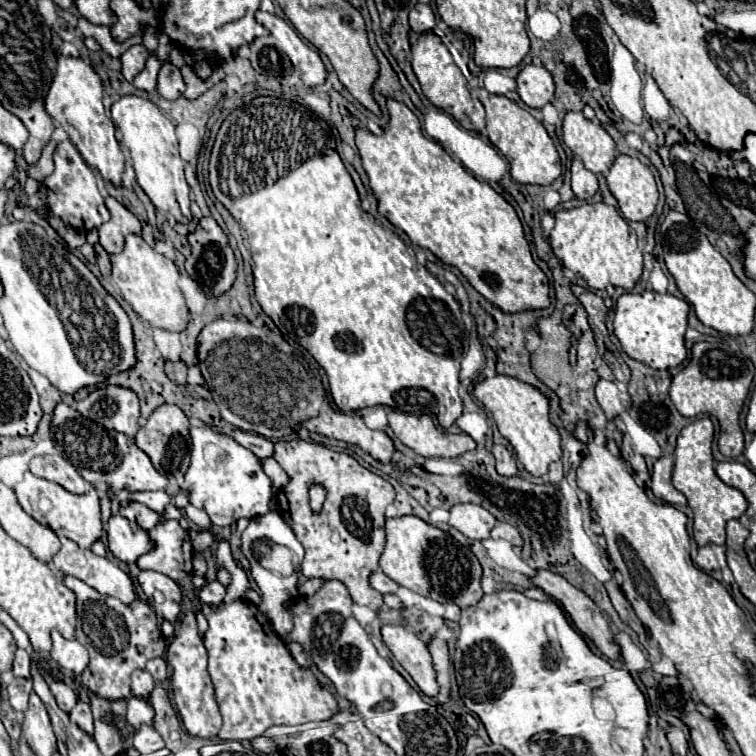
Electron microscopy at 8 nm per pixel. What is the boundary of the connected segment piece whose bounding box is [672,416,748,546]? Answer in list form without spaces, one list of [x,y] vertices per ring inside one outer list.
[[[708,416],[688,424],[678,434],[676,446],[676,462],[672,472],[672,484],[688,498],[688,506],[694,512],[694,540],[698,546],[704,544],[724,544],[726,542],[726,522],[732,518],[740,518],[748,508],[744,494],[732,486],[726,486],[714,472],[712,458],[712,440],[714,440],[714,424]]]

